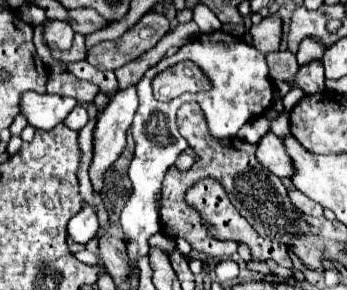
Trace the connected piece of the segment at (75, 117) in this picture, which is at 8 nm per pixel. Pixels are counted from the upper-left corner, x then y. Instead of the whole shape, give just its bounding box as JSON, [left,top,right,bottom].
[63,104,89,130]

